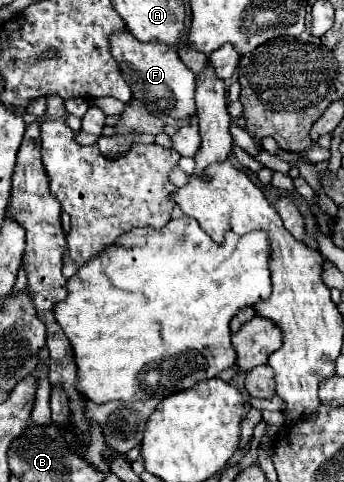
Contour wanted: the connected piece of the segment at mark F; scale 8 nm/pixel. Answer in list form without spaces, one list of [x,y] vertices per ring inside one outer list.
[[[115,31],[109,43],[111,55],[117,61],[123,79],[129,83],[133,99],[141,99],[149,111],[163,113],[173,119],[185,119],[195,113],[195,75],[179,59],[173,47],[165,47],[165,43],[141,43],[133,39],[129,31]]]

